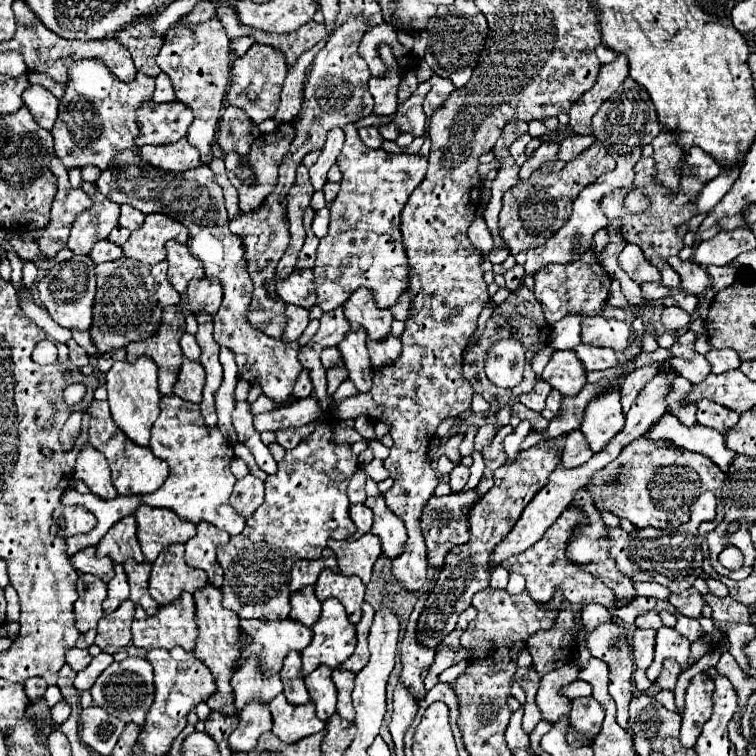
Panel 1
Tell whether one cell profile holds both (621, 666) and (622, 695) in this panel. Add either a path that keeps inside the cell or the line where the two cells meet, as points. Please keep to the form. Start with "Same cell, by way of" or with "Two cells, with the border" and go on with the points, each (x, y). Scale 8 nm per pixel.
Same cell, by way of (618, 682)

